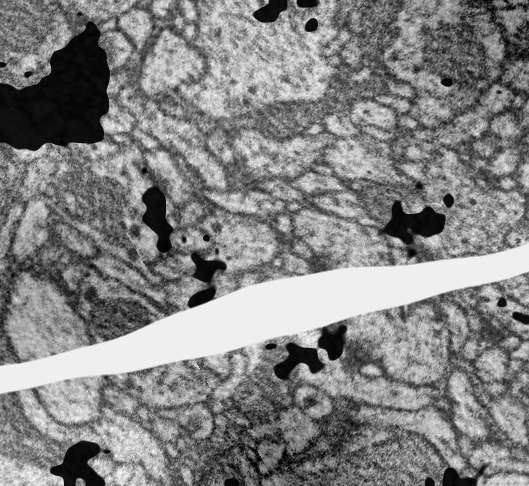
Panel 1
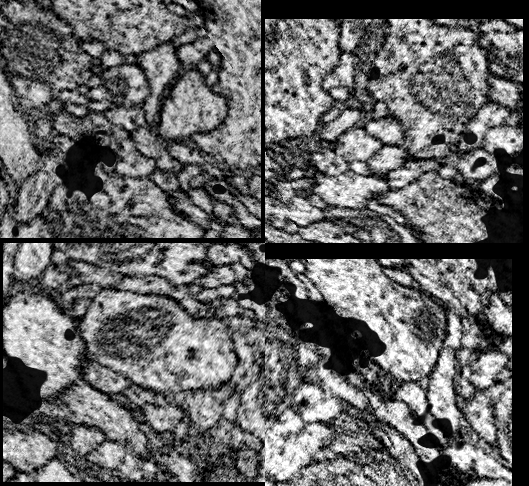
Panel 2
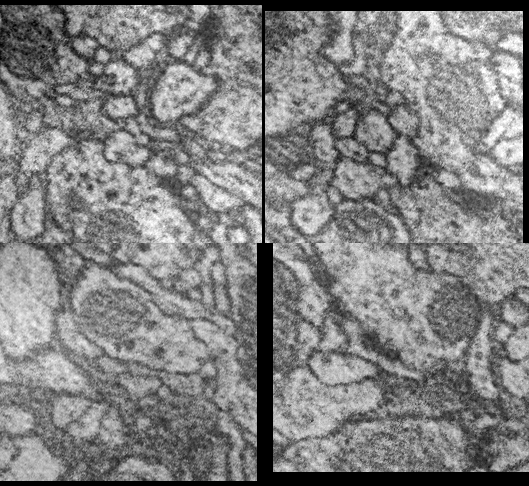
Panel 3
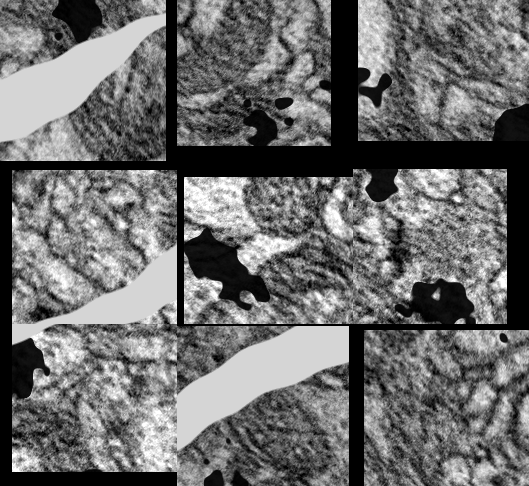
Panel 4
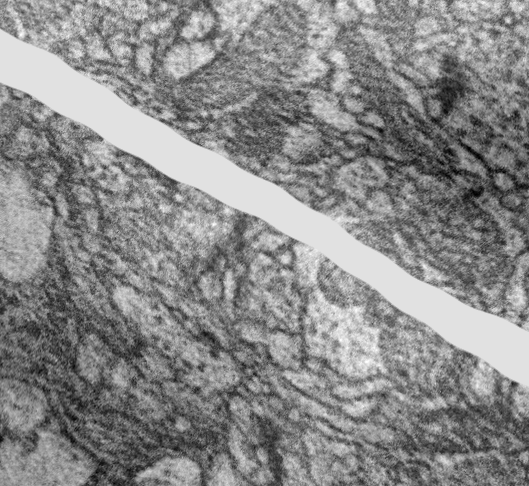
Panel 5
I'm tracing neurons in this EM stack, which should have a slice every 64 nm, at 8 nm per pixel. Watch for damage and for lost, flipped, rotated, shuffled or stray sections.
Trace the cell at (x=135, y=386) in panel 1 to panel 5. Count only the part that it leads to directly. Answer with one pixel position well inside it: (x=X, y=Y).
(x=207, y=366)

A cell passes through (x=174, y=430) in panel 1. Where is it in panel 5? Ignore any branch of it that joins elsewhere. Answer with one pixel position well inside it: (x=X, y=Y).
(x=149, y=361)

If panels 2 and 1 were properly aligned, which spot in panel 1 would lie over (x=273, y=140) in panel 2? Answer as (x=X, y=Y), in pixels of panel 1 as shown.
(x=277, y=97)

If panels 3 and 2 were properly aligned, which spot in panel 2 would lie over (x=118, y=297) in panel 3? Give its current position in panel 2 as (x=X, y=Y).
(x=142, y=315)

